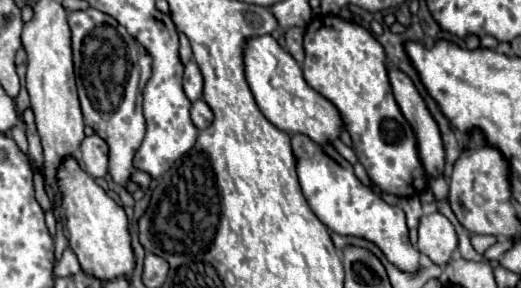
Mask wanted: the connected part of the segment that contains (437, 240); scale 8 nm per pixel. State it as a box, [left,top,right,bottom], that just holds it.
[418,211,458,265]

